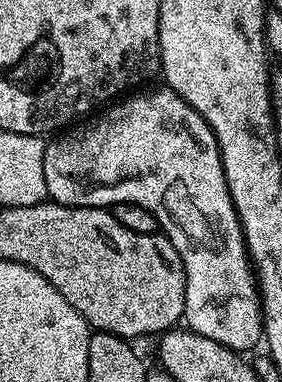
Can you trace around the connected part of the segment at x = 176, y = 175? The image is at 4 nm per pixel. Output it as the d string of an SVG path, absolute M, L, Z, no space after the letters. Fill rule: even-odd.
M169 86L161 87L155 92L139 91L127 95L98 114L103 116L95 115L90 118L95 120L87 119L82 122L87 124L79 123L54 138L59 140L51 139L44 154L47 194L53 203L73 208L109 209L115 204L144 206L144 210L158 219L161 231L182 255L186 271L185 327L239 354L246 354L249 348L260 344L264 336L262 298L256 269L246 250L246 240L242 237L242 223L238 220L238 211L234 209L228 190L222 155L214 131L206 119Z

